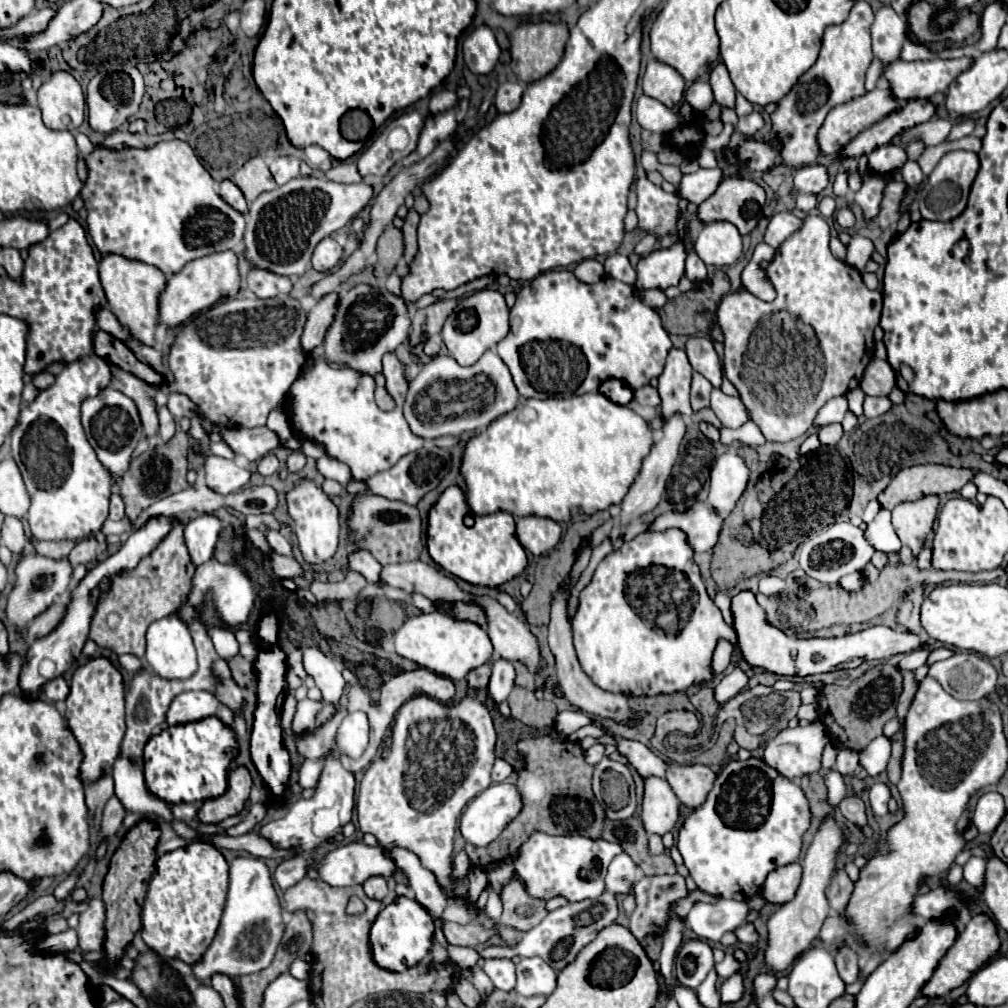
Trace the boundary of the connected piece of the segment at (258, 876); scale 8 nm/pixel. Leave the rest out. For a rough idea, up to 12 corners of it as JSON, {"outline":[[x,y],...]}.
{"outline":[[235,858],[203,982],[271,964],[283,910],[269,868]]}

